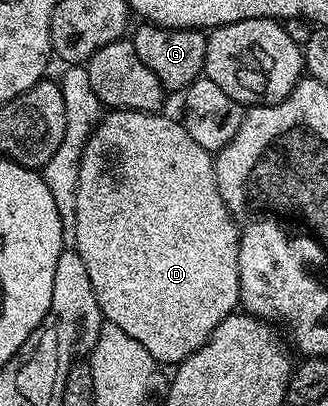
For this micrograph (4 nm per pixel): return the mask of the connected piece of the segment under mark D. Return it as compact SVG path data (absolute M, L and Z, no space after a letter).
M114 108L106 111L97 121L97 127L93 129L93 133L85 143L79 166L79 190L75 190L75 250L87 266L87 274L91 278L91 286L95 290L95 298L99 302L102 317L108 323L119 326L123 334L135 338L135 342L139 342L139 346L143 346L143 350L147 350L147 354L151 354L154 361L161 363L162 360L165 364L176 366L195 350L199 350L199 346L209 341L215 326L219 326L223 318L234 315L238 307L241 298L239 286L241 234L237 223L233 221L233 215L229 213L219 194L213 169L214 153L199 146L180 119L172 120L165 115Z

